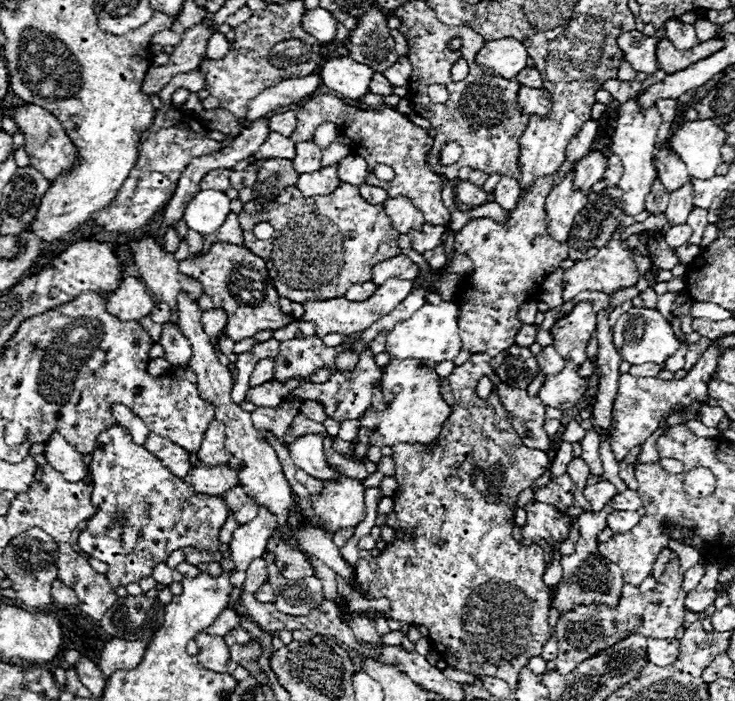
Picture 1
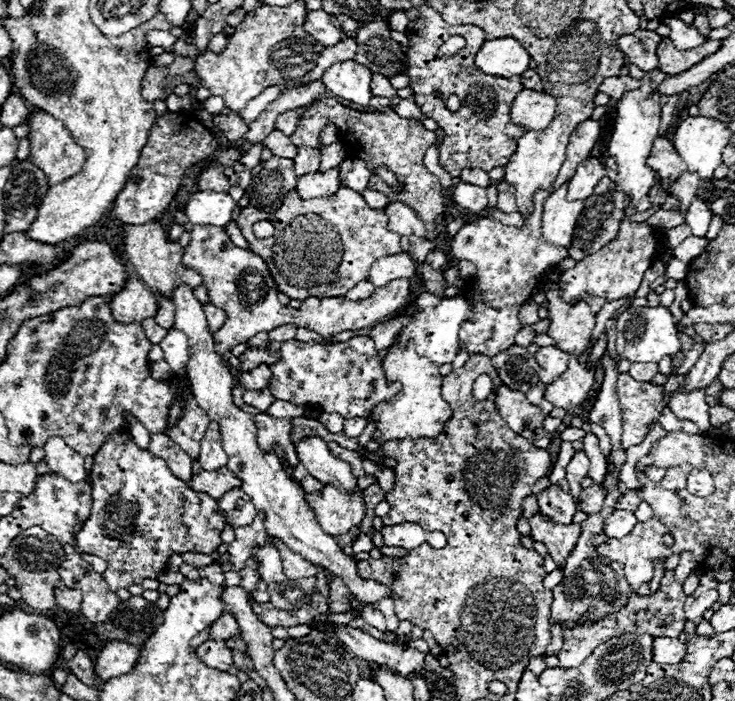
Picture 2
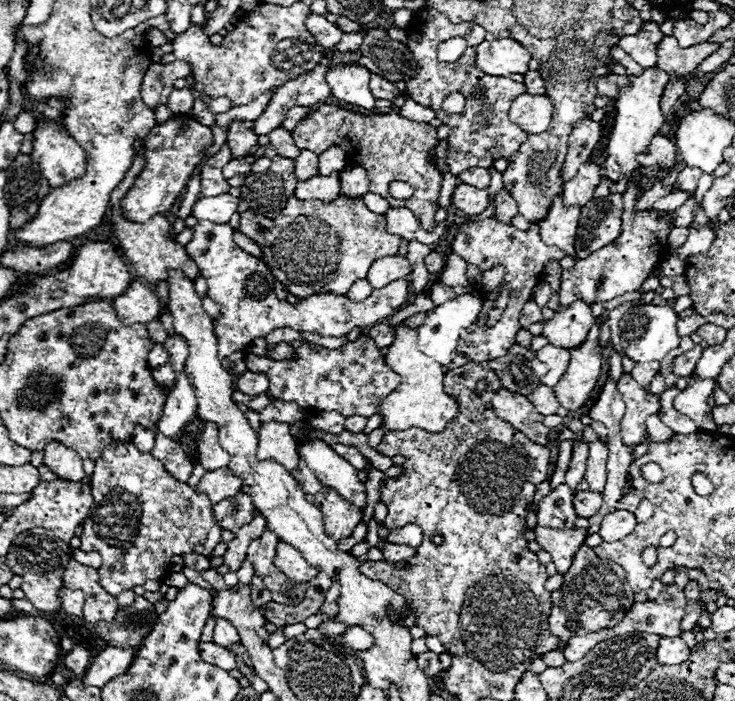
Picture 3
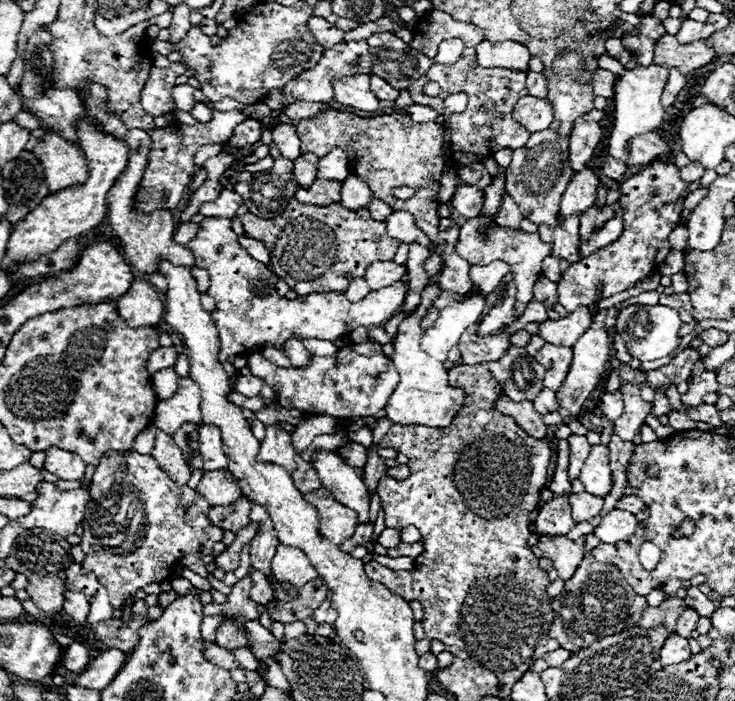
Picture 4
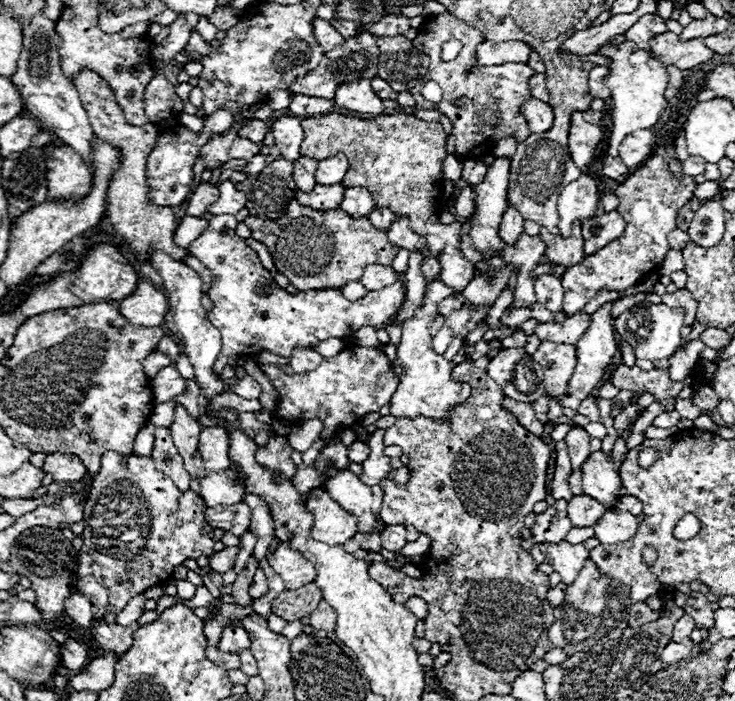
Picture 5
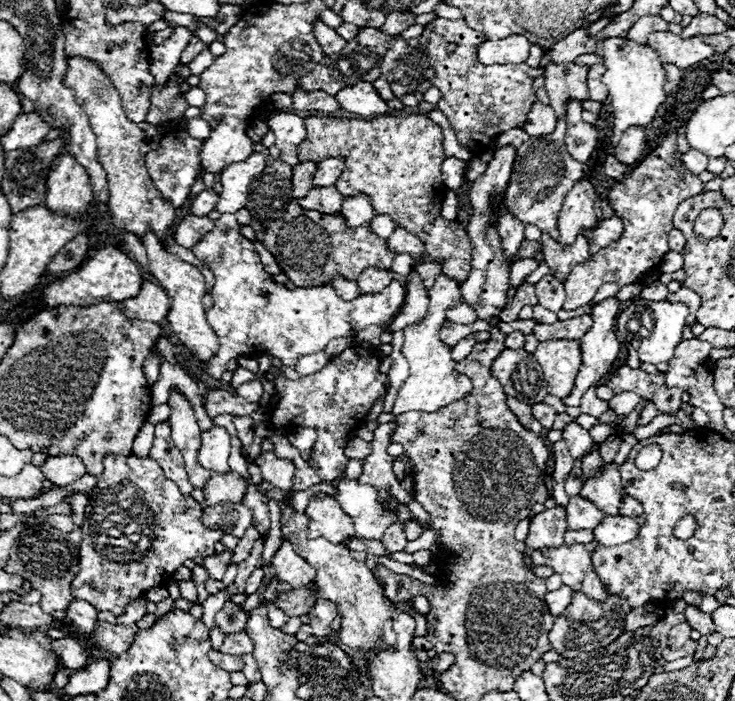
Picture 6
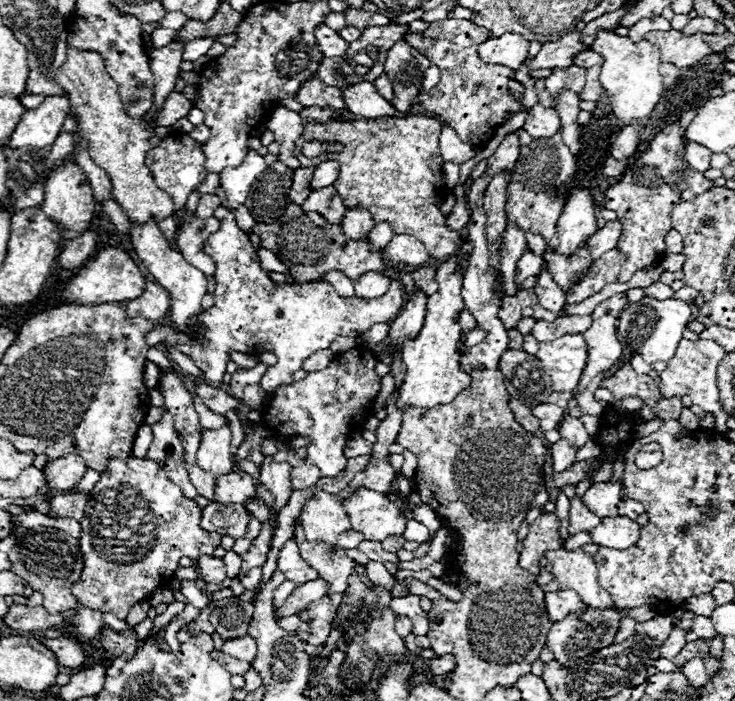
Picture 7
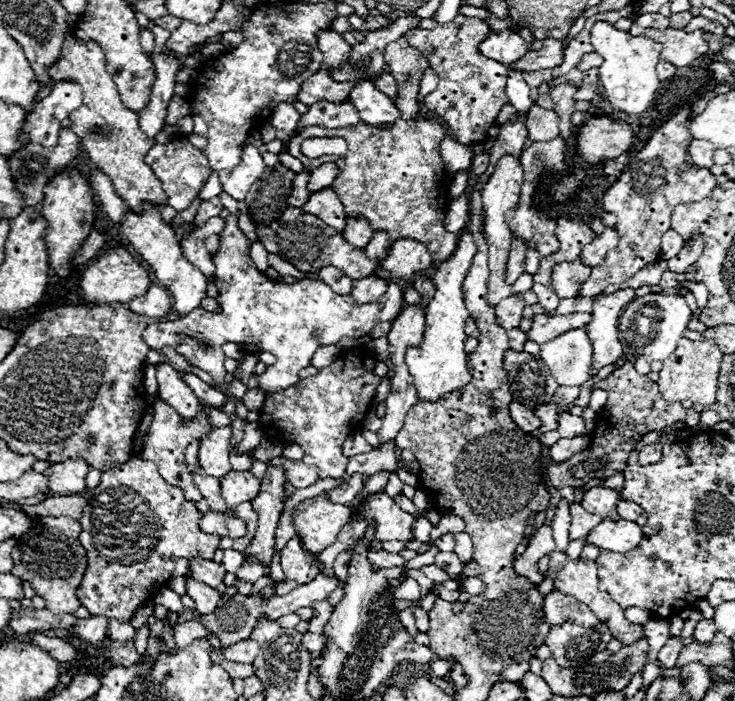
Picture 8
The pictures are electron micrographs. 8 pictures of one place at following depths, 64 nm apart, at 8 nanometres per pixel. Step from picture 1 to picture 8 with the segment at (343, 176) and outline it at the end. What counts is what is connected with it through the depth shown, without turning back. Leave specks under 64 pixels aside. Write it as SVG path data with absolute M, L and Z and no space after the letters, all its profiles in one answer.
M348 218L346 222L346 230L342 232L346 242L350 242L354 248L364 250L372 238L372 230L368 226L366 220L358 220L358 218Z

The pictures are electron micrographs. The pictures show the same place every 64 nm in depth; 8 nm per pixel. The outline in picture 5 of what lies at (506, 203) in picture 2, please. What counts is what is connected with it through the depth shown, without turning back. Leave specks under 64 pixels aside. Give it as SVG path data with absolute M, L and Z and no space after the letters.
M508 204L502 222L500 222L500 238L504 240L504 244L512 246L520 234L524 234L524 218Z

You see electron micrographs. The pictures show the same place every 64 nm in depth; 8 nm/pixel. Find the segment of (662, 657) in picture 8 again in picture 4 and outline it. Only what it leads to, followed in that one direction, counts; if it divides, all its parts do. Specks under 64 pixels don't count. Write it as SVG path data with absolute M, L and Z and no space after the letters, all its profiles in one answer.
M684 610L676 622L676 636L688 638L692 630L696 630L696 622L698 622L698 614L694 610Z

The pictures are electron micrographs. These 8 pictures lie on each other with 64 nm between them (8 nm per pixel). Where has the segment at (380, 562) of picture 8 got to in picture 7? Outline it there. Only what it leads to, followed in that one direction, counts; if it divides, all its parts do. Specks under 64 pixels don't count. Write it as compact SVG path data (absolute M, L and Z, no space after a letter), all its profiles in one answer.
M364 540L364 542L360 542L358 550L364 552L370 560L376 560L376 562L378 562L378 560L380 560L380 562L394 562L394 564L400 562L396 554L386 552L386 550L382 548L382 544L378 544L378 542L368 542L368 540Z

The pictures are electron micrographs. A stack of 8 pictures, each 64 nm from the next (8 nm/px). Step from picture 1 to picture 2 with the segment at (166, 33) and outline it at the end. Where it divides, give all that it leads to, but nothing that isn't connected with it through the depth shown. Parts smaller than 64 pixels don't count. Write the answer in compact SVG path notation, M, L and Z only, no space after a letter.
M148 30L146 32L146 40L150 46L162 46L162 48L168 48L176 42L176 36L172 36L170 32L166 30Z

